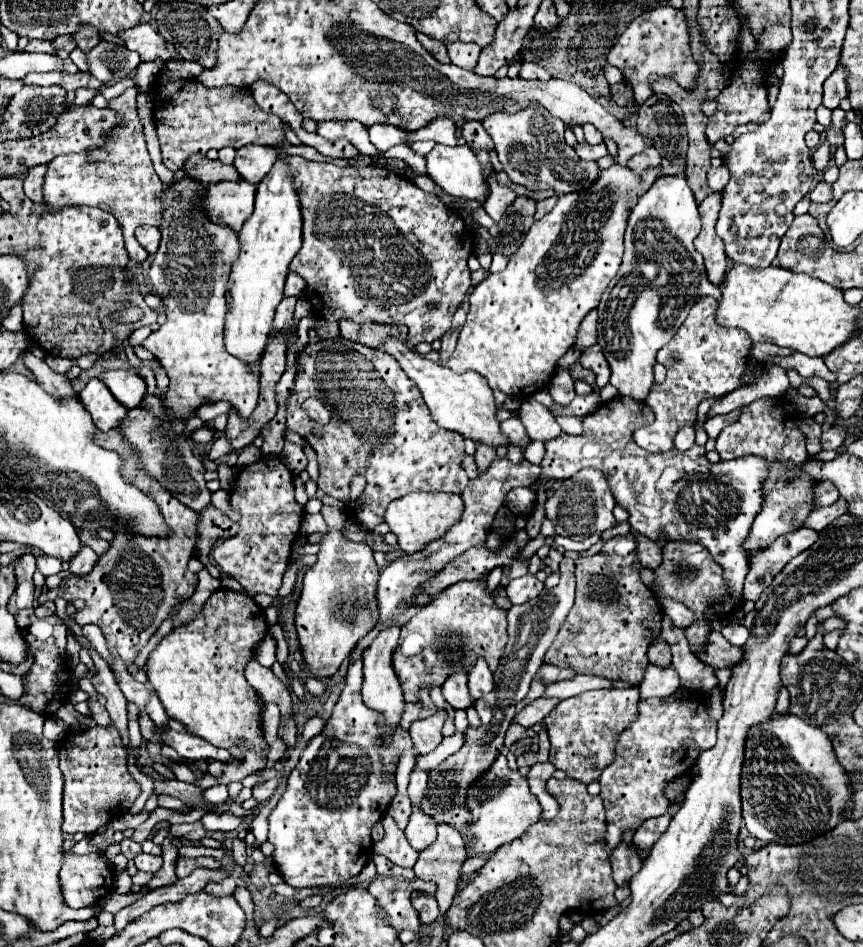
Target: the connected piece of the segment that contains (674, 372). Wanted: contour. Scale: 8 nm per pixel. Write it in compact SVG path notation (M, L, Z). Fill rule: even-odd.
M711 296L699 298L689 310L687 320L677 330L673 340L657 352L657 362L667 368L667 378L661 386L653 386L649 398L645 400L645 404L655 414L655 422L645 428L639 428L633 434L635 442L651 454L671 450L677 430L697 420L699 402L709 398L721 398L737 390L741 384L741 376L745 374L749 362L747 358L751 338L747 336L747 332L739 328L719 326L715 322L715 312L717 312L715 298ZM671 356L679 356L679 360L673 360Z

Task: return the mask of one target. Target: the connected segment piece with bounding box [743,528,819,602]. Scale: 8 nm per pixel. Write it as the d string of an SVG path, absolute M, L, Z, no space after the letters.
M799 528L799 532L781 536L779 540L775 540L775 544L771 544L771 548L767 548L767 552L755 556L745 578L743 598L755 602L761 596L761 592L771 584L775 574L779 574L785 568L785 564L791 562L799 552L815 544L817 536L819 534L811 528Z

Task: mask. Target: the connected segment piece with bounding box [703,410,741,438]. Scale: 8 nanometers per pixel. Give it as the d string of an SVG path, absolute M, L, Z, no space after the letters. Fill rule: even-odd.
M735 410L735 412L725 414L725 416L709 418L709 420L705 422L705 426L703 426L703 428L705 428L705 432L707 432L707 436L709 436L709 438L717 438L717 436L719 436L719 432L721 432L727 424L733 424L733 422L737 420L739 412L741 412L741 410Z

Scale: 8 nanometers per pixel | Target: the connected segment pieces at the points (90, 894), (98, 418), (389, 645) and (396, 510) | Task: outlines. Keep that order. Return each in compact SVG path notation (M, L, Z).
M120 843L109 846L105 852L97 852L97 854L73 854L67 852L63 868L61 868L61 888L63 888L63 896L65 896L65 904L69 904L71 908L85 908L91 904L97 904L99 900L107 898L113 892L113 882L115 882L115 874L111 870L111 858L120 853Z
M97 378L89 380L89 384L79 392L79 398L81 398L85 410L91 414L95 426L103 432L107 432L111 428L119 428L129 412L123 404L119 404L115 400L115 396L109 392L109 388Z
M385 628L383 632L379 632L379 636L373 640L373 644L363 652L363 672L365 672L365 680L363 680L363 702L379 712L383 716L383 722L387 726L387 730L391 730L391 734L399 728L401 722L401 714L405 708L405 698L403 698L403 688L399 684L399 678L393 670L393 652L397 648L397 638L399 638L399 628Z
M415 492L411 496L403 496L389 504L385 522L391 526L393 534L399 538L399 548L407 554L415 554L423 550L429 542L439 540L447 534L447 530L463 516L463 500L459 494L445 492Z

